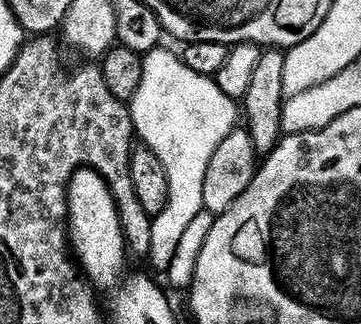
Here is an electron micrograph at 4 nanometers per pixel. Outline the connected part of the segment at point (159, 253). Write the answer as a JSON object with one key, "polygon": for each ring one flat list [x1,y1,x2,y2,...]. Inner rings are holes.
{"polygon":[[161,45,154,49,145,52,141,59,142,63,142,80,138,83,138,90,134,93,134,97,128,101,129,111,131,113,131,121,133,125,133,132,137,135,137,138,143,143,143,146,149,148,158,159,163,174,167,182,167,195,164,202,164,207,161,211,152,218,151,223,151,235,150,235,150,249,147,254,147,260,150,261,150,268,153,272,160,271,160,273,167,272,170,265,170,261,173,260,174,251,178,247,179,238,182,237,183,230,189,225,191,218,196,217,197,214,203,210,204,202,202,201,202,182,206,175,206,169,209,168,210,158,213,157,215,149,225,139,226,136,232,130,235,130,237,126,237,119,240,119,240,109,235,101,235,98,230,97,217,85,216,81,207,75,198,74,197,71,190,69,183,63,183,60,176,54,176,56,168,49,167,46]]}

